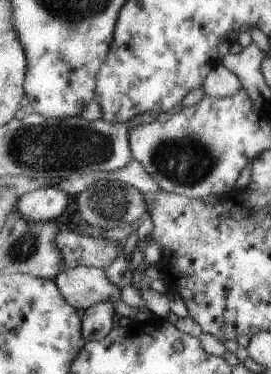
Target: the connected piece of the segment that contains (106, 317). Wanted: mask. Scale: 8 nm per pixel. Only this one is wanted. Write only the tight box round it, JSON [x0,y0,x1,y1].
[81,301,115,341]

